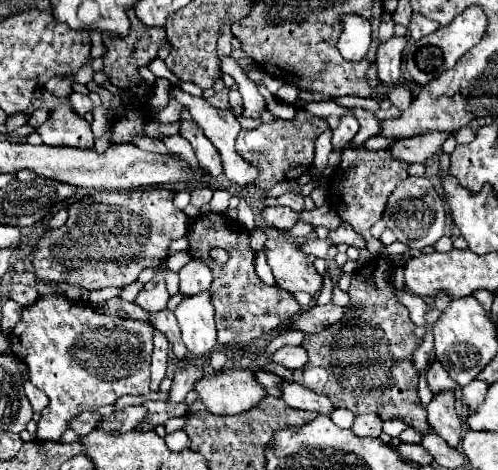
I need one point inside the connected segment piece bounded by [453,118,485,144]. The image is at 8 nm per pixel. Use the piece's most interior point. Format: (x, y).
(467, 133)

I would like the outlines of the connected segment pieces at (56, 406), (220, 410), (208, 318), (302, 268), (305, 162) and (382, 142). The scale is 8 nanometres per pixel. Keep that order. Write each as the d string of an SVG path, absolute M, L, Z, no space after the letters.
M39 296L35 304L25 306L21 320L11 332L11 352L29 368L29 380L49 396L49 406L43 408L37 436L39 440L57 442L67 430L67 422L95 406L115 404L125 394L149 394L149 366L153 354L153 326L149 322L105 316L83 302L71 302L65 296Z
M231 368L219 374L207 372L195 382L195 392L213 414L239 414L265 398L265 390L255 382L253 372Z
M209 292L183 298L175 316L183 332L183 342L193 356L209 354L217 348L217 330Z
M267 240L267 264L273 270L277 286L287 292L303 290L317 296L323 288L323 276L309 262L307 254L301 252L297 242L291 240Z
M297 110L297 114L291 120L273 120L269 124L259 124L255 130L241 130L237 136L237 152L241 158L251 162L259 168L261 176L257 178L255 186L259 190L269 190L273 184L283 180L299 178L301 174L307 174L313 166L313 154L315 154L315 140L329 130L329 124L321 116L313 116L305 110Z
M374 136L373 138L370 138L364 143L365 148L367 150L371 151L377 151L386 149L389 145L391 145L393 142L395 142L395 138L386 138L382 136Z

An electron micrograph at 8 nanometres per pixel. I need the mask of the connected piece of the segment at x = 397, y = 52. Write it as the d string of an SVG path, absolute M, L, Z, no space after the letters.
M389 38L385 44L379 44L377 50L377 78L383 86L393 88L399 84L401 76L401 54L407 44L407 38Z

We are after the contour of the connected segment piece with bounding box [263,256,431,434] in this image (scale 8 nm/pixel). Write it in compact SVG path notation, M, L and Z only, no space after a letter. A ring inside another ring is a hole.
M371 256L355 270L349 286L351 306L357 306L357 310L369 310L369 320L363 320L359 314L351 312L345 314L345 318L341 318L337 324L325 328L321 334L307 336L321 338L321 350L311 352L313 356L309 358L309 366L301 370L287 370L275 364L267 364L263 369L325 394L335 408L347 408L355 416L375 412L381 416L381 420L401 418L407 422L407 426L427 434L431 426L427 422L427 410L421 406L417 394L419 372L413 366L413 352L421 338L413 334L415 324L409 318L409 310L399 304L395 296L393 272L395 264L391 258ZM333 356L337 356L337 370Z

